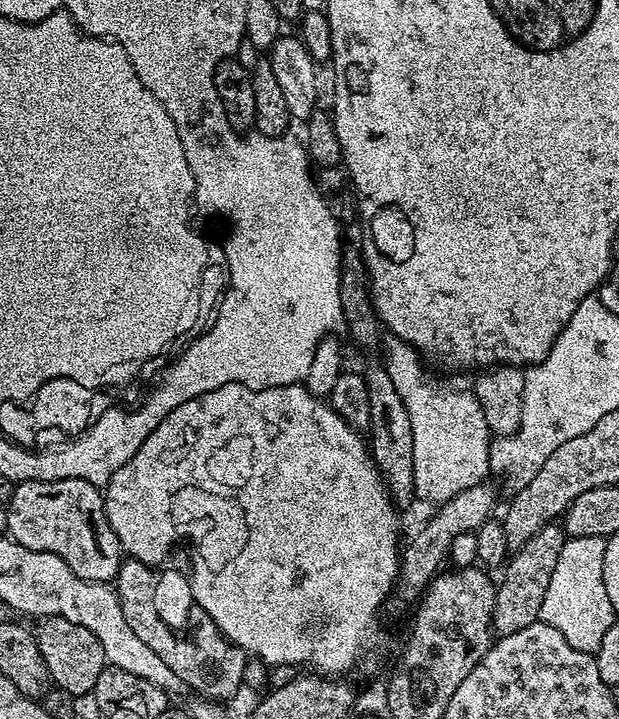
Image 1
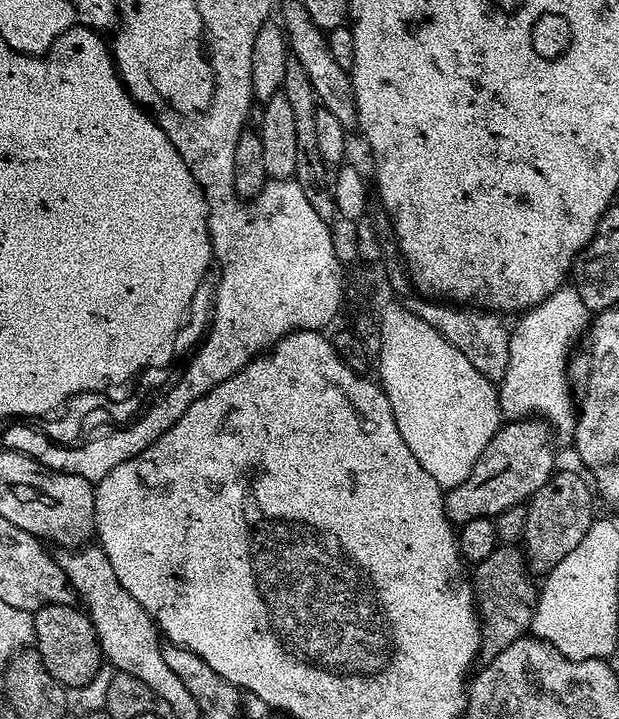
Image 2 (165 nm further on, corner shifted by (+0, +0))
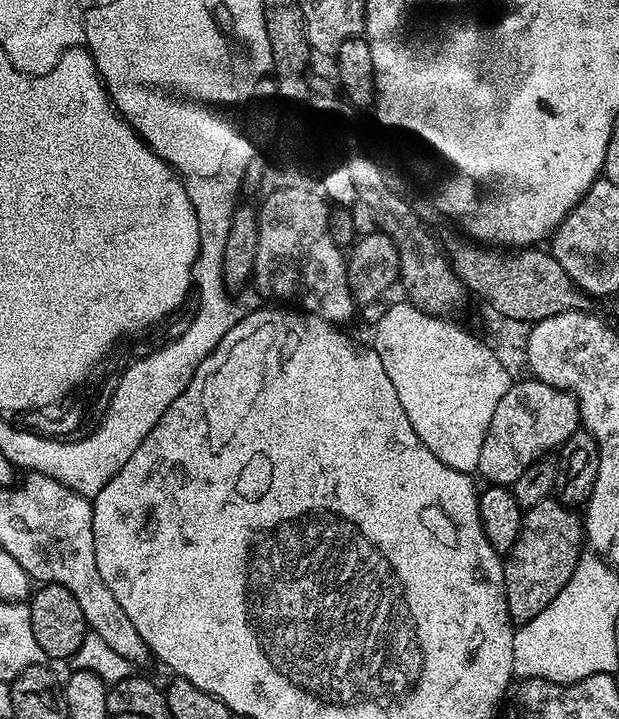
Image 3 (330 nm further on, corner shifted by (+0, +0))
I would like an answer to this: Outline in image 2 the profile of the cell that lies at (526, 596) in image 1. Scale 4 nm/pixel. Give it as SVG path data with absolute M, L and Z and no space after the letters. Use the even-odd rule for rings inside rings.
M553 471L552 477L527 501L528 517L522 551L533 573L551 572L553 566L562 562L562 558L566 558L566 554L570 554L570 550L574 550L574 546L578 546L578 542L586 538L586 530L590 530L594 519L594 488L585 480L576 472Z

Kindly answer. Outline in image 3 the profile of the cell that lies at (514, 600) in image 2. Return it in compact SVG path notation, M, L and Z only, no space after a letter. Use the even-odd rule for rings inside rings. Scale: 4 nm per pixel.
M549 498L524 512L518 538L503 557L506 602L517 625L530 622L530 618L538 618L538 614L554 602L558 590L562 590L570 574L574 574L574 566L578 566L585 544L581 513L565 501Z

